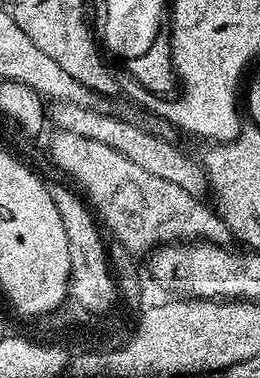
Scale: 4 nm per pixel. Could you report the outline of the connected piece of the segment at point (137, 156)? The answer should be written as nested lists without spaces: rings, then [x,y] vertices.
[[[55,103],[49,109],[48,116],[55,124],[53,127],[59,132],[80,134],[82,138],[92,138],[93,141],[104,142],[106,146],[112,146],[112,150],[120,150],[128,162],[136,162],[148,174],[156,174],[156,178],[164,178],[164,182],[173,182],[180,186],[180,190],[188,190],[196,198],[202,198],[210,192],[210,178],[206,175],[206,169],[197,159],[194,160],[186,153],[181,152],[177,143],[164,140],[159,136],[153,136],[145,127],[120,120],[115,114],[88,110],[84,106],[72,106],[71,104]]]

